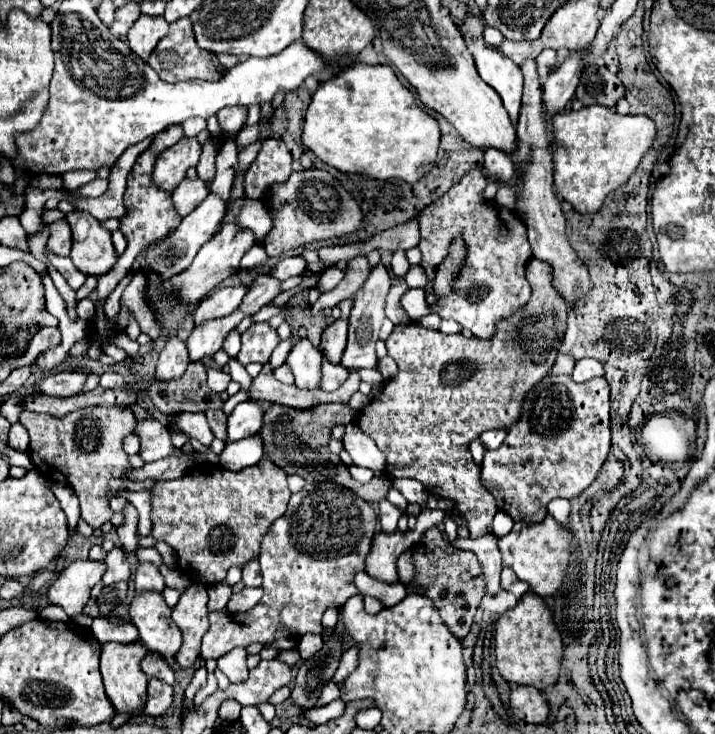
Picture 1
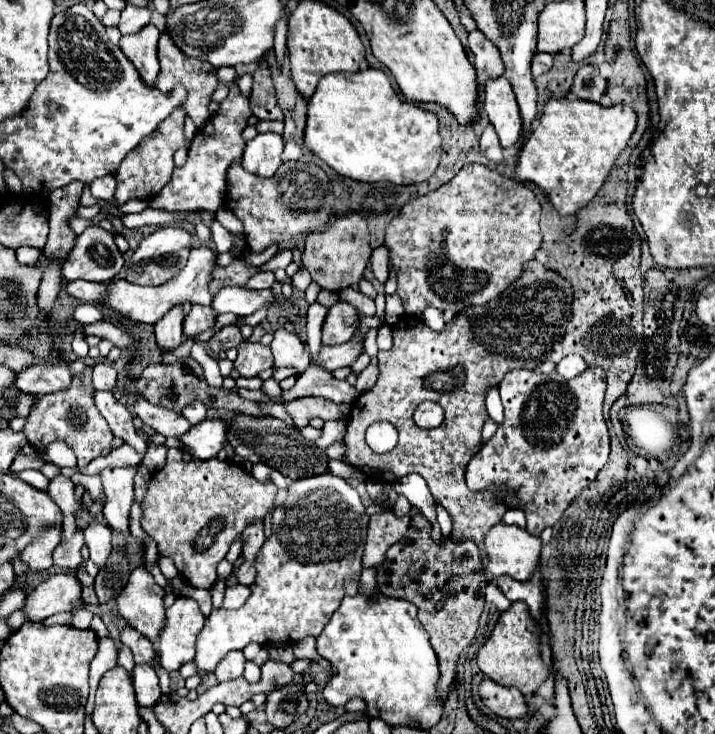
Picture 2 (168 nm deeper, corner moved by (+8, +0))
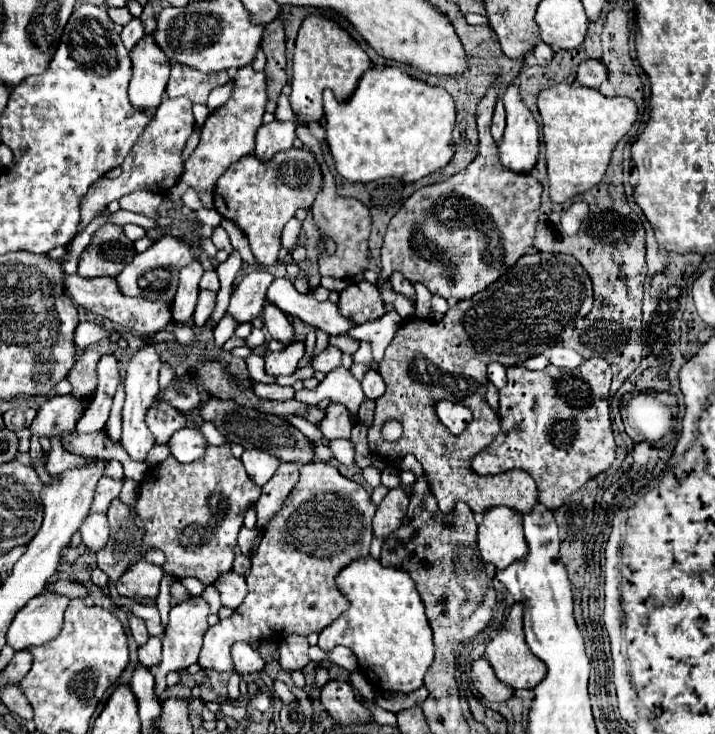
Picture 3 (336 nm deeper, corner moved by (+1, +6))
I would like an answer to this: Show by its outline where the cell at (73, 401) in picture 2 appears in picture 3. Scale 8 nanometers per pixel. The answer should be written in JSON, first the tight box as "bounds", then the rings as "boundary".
{"bounds":[68,351,100,403],"boundary":[[[82,351],[76,357],[76,365],[68,373],[68,381],[72,385],[72,395],[74,397],[84,397],[84,403],[92,399],[96,393],[96,365],[100,361],[98,351]]]}

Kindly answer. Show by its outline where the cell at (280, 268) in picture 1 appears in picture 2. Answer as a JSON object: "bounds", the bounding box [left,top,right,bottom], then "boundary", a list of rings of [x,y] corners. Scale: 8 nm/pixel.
{"bounds":[245,273,275,291],"boundary":[[[255,273],[245,287],[253,289],[253,291],[259,291],[259,289],[269,289],[273,283],[275,283],[275,275],[273,273]]]}

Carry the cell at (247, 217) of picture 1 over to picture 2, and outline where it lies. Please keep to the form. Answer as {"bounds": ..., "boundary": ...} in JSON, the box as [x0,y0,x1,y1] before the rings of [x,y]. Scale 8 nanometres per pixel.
{"bounds":[211,219,233,253],"boundary":[[[213,219],[213,223],[211,223],[211,231],[213,231],[213,243],[215,243],[217,253],[229,251],[229,249],[231,249],[231,243],[233,243],[231,233],[229,233],[225,227],[221,227],[219,221],[215,221],[215,219]]]}

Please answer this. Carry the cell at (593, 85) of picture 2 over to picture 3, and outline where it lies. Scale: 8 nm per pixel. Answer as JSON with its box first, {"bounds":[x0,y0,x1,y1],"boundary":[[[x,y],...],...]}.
{"bounds":[578,59,608,89],"boundary":[[[588,59],[584,61],[580,67],[578,67],[578,83],[584,85],[584,87],[592,87],[592,89],[598,89],[606,79],[608,79],[608,71],[606,67],[596,61],[596,59]]]}

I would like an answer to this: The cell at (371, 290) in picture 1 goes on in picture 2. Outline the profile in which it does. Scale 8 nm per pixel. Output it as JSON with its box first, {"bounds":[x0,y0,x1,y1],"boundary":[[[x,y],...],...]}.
{"bounds":[313,331,359,371],"boundary":[[[359,331],[355,333],[355,337],[345,343],[345,345],[331,345],[331,347],[325,347],[325,351],[319,351],[317,359],[313,359],[313,363],[317,363],[319,367],[327,369],[327,371],[335,371],[339,367],[349,367],[357,357],[359,357],[359,345],[357,345],[357,339],[359,339]]]}

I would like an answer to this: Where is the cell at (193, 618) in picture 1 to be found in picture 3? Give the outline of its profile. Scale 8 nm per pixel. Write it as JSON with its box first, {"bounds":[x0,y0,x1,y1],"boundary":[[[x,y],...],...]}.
{"bounds":[152,597,208,695],"boundary":[[[192,597],[184,603],[178,603],[176,607],[172,607],[170,611],[170,621],[166,625],[164,637],[162,637],[162,663],[152,667],[152,675],[156,679],[156,695],[162,695],[162,691],[166,689],[166,673],[170,671],[184,671],[188,669],[192,663],[198,661],[198,653],[202,647],[202,637],[208,629],[208,603],[202,597]]]}

